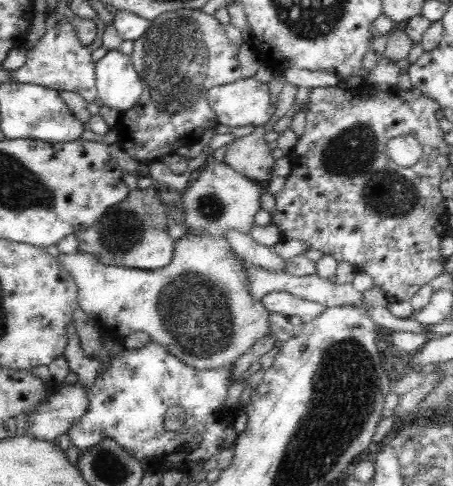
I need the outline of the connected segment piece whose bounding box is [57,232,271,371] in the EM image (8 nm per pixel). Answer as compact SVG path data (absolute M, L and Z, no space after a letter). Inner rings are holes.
M190 233L184 234L179 240L174 240L174 250L170 264L157 268L154 270L142 270L139 268L126 268L124 265L105 265L98 262L91 254L78 251L72 254L62 254L57 256L60 264L70 276L74 279L77 288L77 306L80 310L84 311L84 314L88 315L94 322L98 324L99 328L108 327L112 331L112 334L120 339L126 338L135 332L145 332L150 337L150 341L164 347L168 353L172 353L172 356L178 360L184 362L187 366L194 368L195 370L228 370L233 368L234 362L248 353L249 350L258 342L261 338L271 335L269 329L269 314L263 305L261 300L252 298L250 293L250 281L249 274L245 270L246 262L242 260L230 246L230 243L225 238L208 238L207 236L192 235Z

